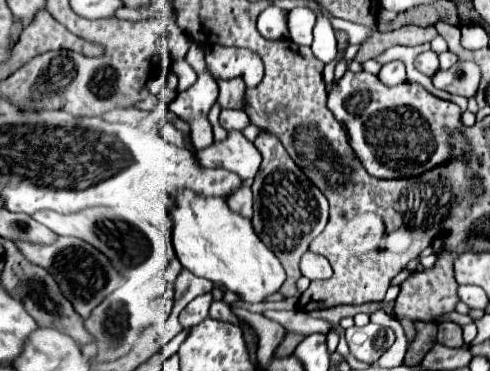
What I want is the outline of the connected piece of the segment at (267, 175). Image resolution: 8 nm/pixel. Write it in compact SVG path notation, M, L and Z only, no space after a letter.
M260 132L258 140L254 142L262 154L262 166L254 178L252 192L254 192L254 218L252 226L258 238L274 250L276 258L280 258L286 270L286 282L282 284L280 294L284 298L298 296L296 280L300 274L300 258L308 250L310 242L324 230L328 222L328 200L304 174L302 170L288 158L280 140L268 132Z

